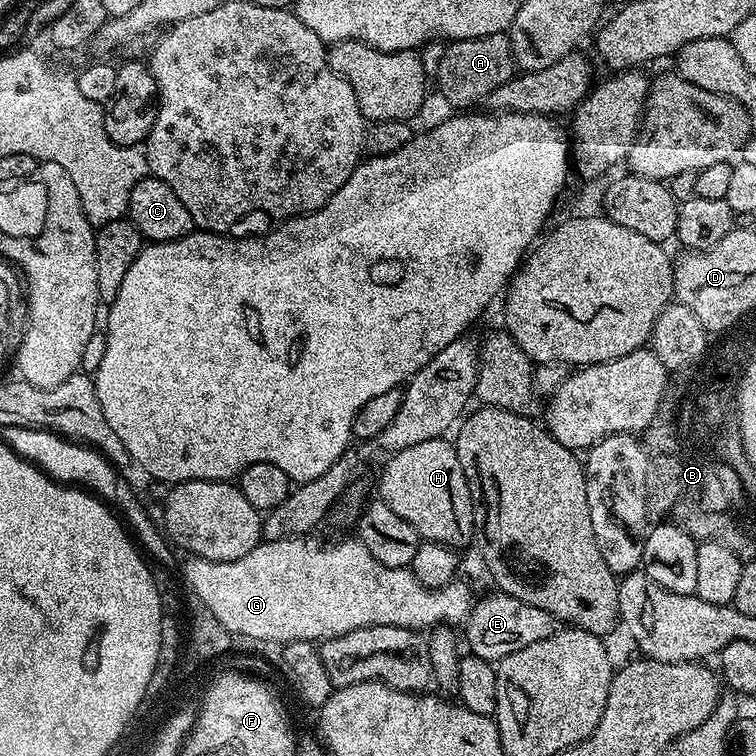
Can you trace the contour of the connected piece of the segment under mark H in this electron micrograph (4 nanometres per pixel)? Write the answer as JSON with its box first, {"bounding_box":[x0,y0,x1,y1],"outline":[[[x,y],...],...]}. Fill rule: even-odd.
{"bounding_box":[379,439,478,550],"outline":[[[451,439],[418,442],[418,446],[406,446],[406,450],[393,452],[387,459],[380,472],[379,499],[398,518],[410,522],[421,541],[439,542],[457,550],[463,550],[471,540],[473,543],[478,529],[472,512],[472,491]]]}

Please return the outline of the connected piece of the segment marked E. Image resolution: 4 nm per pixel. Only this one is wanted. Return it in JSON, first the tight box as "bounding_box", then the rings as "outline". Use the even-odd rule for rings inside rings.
{"bounding_box":[468,590,558,662],"outline":[[[492,590],[489,596],[475,601],[468,614],[468,649],[473,656],[483,660],[499,662],[506,654],[514,654],[514,650],[522,650],[533,642],[542,642],[542,638],[550,638],[558,630],[558,621],[554,614],[546,614],[546,610],[538,610],[538,606],[530,606],[522,599],[514,598],[506,592]]]}

